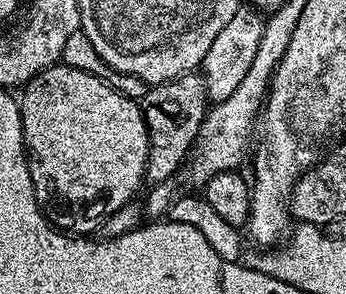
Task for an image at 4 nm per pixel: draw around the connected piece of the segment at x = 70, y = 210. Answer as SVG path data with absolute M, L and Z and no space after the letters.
M63 65L47 67L42 73L35 75L23 88L22 94L19 96L18 102L22 117L22 129L24 130L24 145L29 158L30 177L36 190L36 202L40 204L40 210L44 212L44 216L53 227L65 233L95 232L99 228L100 222L106 217L110 217L110 213L114 213L114 209L122 209L122 205L133 202L135 195L132 194L139 189L140 183L145 182L144 170L148 164L148 130L141 104L137 100L118 93L98 77Z

